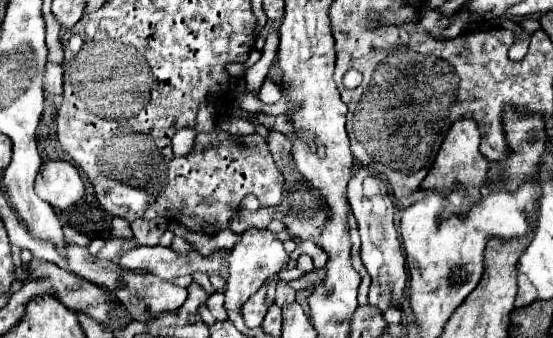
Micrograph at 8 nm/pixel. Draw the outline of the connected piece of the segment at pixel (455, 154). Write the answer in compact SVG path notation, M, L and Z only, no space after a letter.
M463 116L463 118L455 120L451 124L451 128L449 128L439 152L437 152L437 158L435 158L429 174L421 182L421 188L447 194L449 188L455 182L459 182L459 184L463 184L461 190L465 190L469 194L467 202L477 202L481 198L479 188L487 182L487 172L491 168L491 162L479 152L479 142L481 142L481 132L479 132L477 122L473 122L473 118L465 118Z

